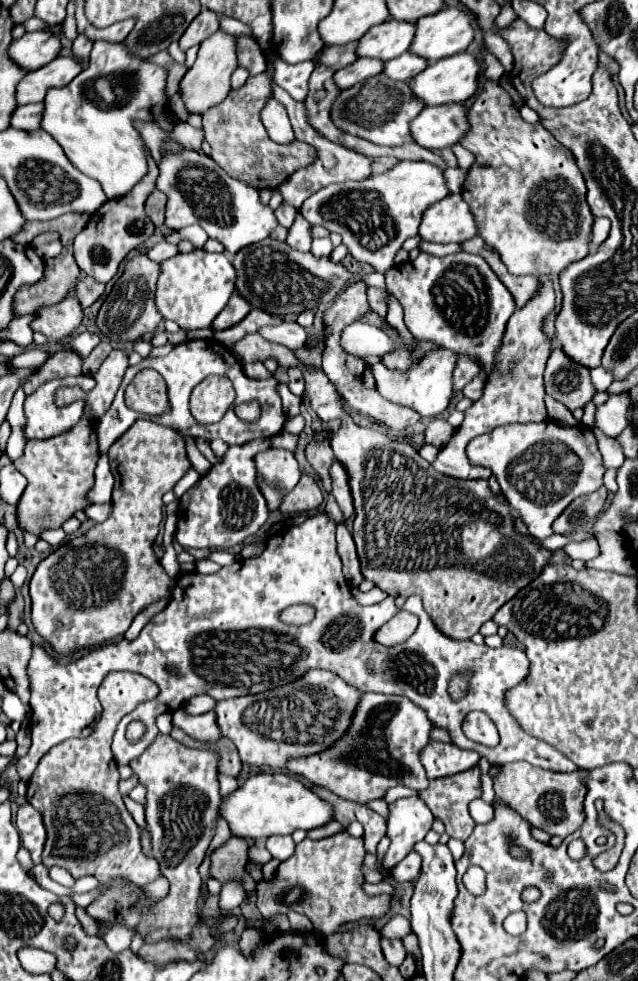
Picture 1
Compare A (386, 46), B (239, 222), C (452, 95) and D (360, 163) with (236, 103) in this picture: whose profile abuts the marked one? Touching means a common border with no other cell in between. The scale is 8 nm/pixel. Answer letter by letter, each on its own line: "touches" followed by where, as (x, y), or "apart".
A: apart
B: touches (232, 175)
C: apart
D: touches (301, 166)

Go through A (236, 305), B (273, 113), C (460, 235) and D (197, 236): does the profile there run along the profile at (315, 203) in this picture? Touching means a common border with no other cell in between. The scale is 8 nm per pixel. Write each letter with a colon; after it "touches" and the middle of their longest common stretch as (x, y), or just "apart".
A: apart
B: apart
C: touches (427, 208)
D: apart

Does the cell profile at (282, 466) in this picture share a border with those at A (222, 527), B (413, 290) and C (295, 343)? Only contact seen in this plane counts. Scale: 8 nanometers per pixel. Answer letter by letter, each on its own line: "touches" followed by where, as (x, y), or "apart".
A: touches (264, 497)
B: apart
C: apart

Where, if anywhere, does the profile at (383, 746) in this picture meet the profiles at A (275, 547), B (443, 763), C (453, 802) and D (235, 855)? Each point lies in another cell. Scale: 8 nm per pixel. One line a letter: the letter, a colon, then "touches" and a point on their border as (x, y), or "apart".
A: touches (405, 697)
B: touches (421, 762)
C: touches (425, 788)
D: apart

